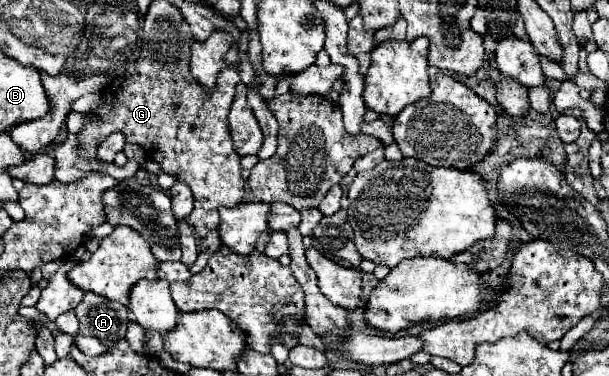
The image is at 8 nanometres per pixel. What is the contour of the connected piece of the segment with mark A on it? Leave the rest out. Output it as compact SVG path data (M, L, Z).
M84 294L84 300L76 306L76 316L80 320L80 330L74 336L74 342L78 348L88 356L102 356L114 342L122 340L126 336L126 324L128 324L128 308L120 302L110 302L108 298L98 298L98 294Z

